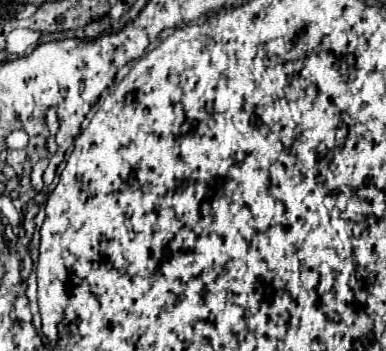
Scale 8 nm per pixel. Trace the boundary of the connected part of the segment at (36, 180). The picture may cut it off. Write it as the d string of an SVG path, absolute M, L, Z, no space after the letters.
M42 160L42 161L39 161L38 164L36 164L32 168L31 184L35 188L36 191L41 191L44 187L42 176L47 165L48 165L47 161Z

